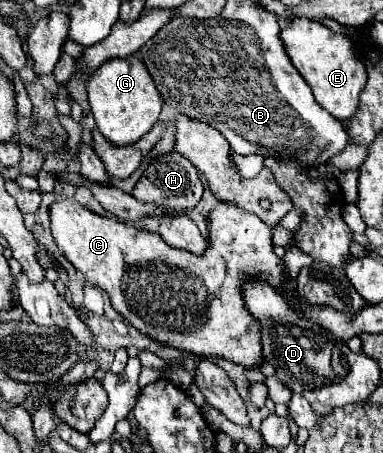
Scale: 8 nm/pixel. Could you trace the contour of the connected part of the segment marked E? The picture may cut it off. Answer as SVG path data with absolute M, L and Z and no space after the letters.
M296 17L292 19L282 31L282 45L286 49L286 55L298 69L298 73L304 77L304 81L310 85L316 101L336 119L348 121L356 109L358 109L358 95L362 93L366 85L366 67L356 53L352 41L344 35L332 33L328 27L324 27L318 21Z

